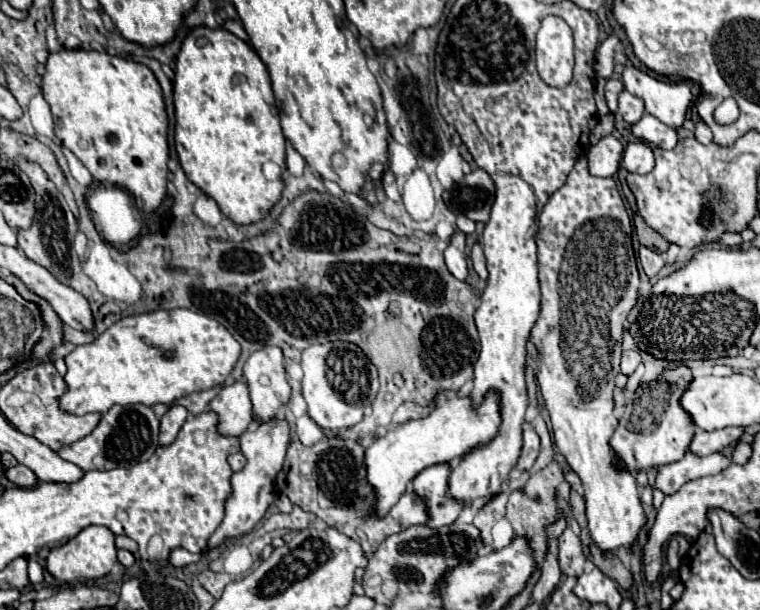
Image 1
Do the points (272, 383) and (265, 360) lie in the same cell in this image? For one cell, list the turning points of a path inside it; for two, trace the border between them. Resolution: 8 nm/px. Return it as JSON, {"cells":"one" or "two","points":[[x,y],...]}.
{"cells":"one","points":[[274,382]]}

